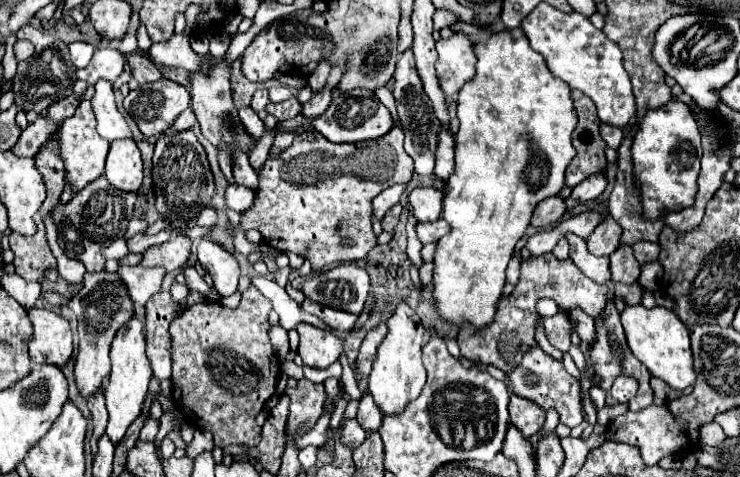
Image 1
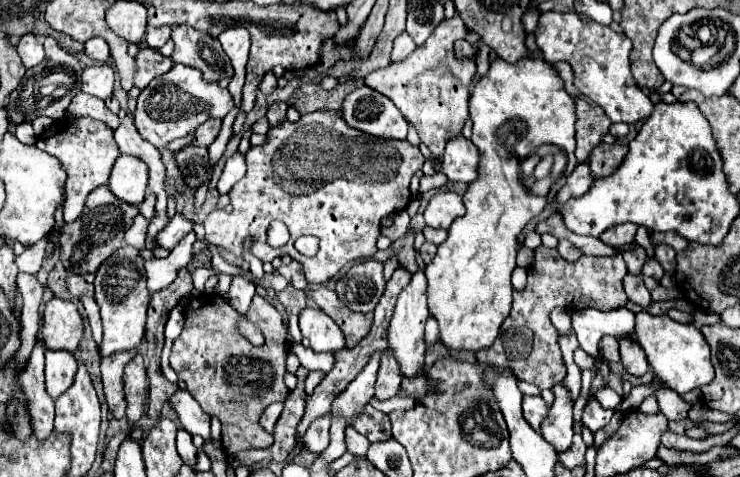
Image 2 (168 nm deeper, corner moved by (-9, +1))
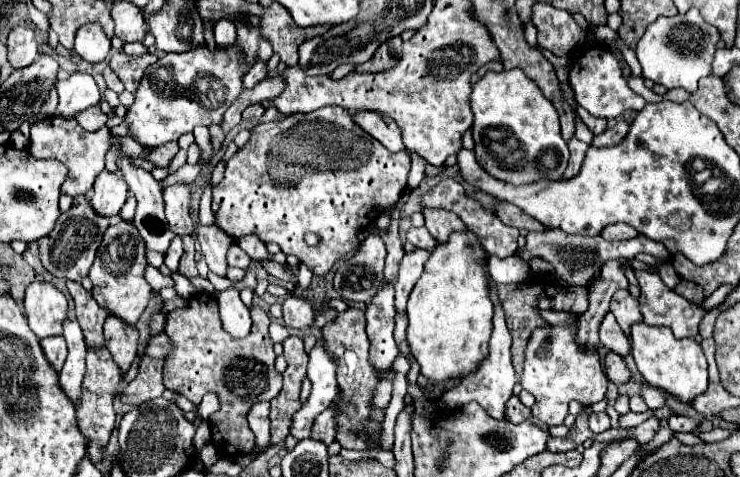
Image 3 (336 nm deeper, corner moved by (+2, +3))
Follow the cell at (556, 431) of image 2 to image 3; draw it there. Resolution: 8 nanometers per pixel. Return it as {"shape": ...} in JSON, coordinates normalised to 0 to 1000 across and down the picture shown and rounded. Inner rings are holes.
{"shape":[[[742,679],[739,688],[726,688],[726,696],[720,696],[709,734],[709,771],[701,801],[726,839],[718,860],[720,872],[739,893],[761,889],[764,872],[769,868],[766,851],[772,839],[801,847],[809,843],[820,818],[820,788],[812,776],[807,738],[782,730],[777,696],[766,692],[764,683],[747,679]]]}

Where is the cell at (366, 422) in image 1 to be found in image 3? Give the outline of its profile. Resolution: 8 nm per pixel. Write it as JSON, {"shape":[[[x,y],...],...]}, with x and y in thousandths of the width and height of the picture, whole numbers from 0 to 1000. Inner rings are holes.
{"shape":[[[518,595],[509,621],[493,646],[496,700],[501,713],[499,759],[512,788],[520,788],[534,751],[539,746],[536,721],[531,713],[534,646],[531,646],[531,595]]]}

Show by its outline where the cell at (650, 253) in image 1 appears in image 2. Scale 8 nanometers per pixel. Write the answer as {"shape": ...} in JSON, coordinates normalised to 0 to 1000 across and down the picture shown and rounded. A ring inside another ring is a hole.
{"shape":[[[878,541],[878,545],[873,545],[868,574],[881,579],[884,587],[892,587],[892,583],[895,583],[895,558],[892,558],[892,553],[889,553],[884,541]]]}

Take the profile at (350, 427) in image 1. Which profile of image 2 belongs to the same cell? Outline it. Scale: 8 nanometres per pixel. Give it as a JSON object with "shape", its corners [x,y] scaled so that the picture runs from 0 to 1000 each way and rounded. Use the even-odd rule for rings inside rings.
{"shape":[[[468,897],[468,943],[478,956],[492,956],[497,943],[500,927],[495,914],[489,914],[486,906],[481,906],[478,897]]]}

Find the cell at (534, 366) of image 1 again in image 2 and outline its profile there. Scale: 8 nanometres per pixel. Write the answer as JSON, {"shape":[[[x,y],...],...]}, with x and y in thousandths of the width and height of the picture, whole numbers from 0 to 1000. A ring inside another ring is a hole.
{"shape":[[[797,834],[786,872],[786,889],[792,889],[800,906],[805,906],[805,901],[814,901],[827,872],[830,872],[830,860],[816,860],[808,839]]]}

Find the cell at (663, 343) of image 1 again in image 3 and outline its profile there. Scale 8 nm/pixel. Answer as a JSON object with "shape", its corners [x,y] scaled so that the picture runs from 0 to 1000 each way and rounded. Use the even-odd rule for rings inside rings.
{"shape":[[[858,675],[853,683],[853,742],[874,805],[899,813],[915,839],[934,847],[939,830],[955,813],[955,755],[939,709],[912,709],[899,683],[874,683]]]}

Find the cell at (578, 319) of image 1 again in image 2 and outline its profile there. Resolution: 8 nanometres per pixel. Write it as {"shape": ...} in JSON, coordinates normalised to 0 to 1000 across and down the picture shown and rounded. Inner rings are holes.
{"shape":[[[816,704],[811,713],[811,742],[819,759],[838,759],[838,738],[835,738],[835,713],[830,704]]]}

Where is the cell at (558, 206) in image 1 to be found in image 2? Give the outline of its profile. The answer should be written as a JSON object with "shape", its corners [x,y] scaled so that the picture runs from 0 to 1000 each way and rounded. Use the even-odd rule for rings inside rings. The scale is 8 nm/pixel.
{"shape":[[[786,340],[776,352],[776,361],[768,369],[768,382],[762,386],[762,394],[751,407],[751,419],[754,423],[765,423],[768,415],[773,411],[781,411],[781,407],[789,407],[797,398],[803,382],[803,369],[800,369],[800,356],[797,356],[797,344],[795,340]]]}

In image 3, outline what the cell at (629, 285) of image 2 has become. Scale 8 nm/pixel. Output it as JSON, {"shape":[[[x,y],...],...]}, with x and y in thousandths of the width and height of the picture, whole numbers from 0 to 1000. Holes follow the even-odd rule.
{"shape":[[[834,608],[826,625],[826,654],[831,658],[836,683],[850,700],[850,688],[855,675],[866,675],[866,650],[864,650],[864,629],[855,625],[847,608]]]}

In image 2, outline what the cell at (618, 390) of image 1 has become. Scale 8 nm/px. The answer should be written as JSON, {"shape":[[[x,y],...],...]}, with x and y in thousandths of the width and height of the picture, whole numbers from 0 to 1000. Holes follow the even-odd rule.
{"shape":[[[846,709],[838,713],[838,746],[841,746],[841,767],[846,771],[849,784],[868,788],[878,771],[870,734],[857,713],[846,713]]]}

